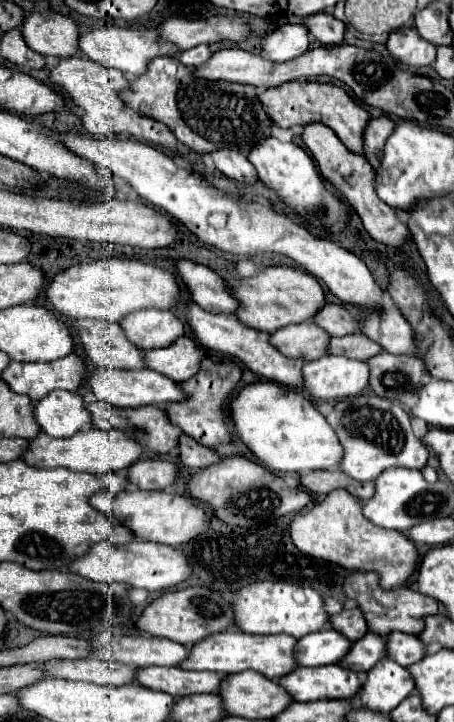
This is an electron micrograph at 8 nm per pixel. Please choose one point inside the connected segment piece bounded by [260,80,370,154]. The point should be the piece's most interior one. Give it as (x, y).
(295, 103)

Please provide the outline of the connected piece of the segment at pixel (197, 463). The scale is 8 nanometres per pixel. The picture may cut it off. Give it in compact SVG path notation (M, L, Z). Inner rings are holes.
M184 434L180 438L180 460L186 468L198 470L198 468L208 468L210 464L218 464L220 454L212 448L206 448L204 444L200 446L198 442L194 442L194 438Z

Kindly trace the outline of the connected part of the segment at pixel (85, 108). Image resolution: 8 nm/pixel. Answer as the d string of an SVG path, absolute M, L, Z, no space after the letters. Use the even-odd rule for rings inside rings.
M70 56L70 58L60 58L58 64L52 66L50 70L50 80L62 88L62 92L66 96L72 98L72 102L82 108L82 126L92 134L92 136L120 136L120 138L136 138L136 140L152 140L158 142L162 146L170 146L172 150L178 146L178 140L172 132L168 132L168 128L158 122L152 120L150 116L142 116L134 110L130 110L130 106L126 106L118 92L124 90L128 86L128 80L122 72L106 68L98 62L92 62L84 56Z

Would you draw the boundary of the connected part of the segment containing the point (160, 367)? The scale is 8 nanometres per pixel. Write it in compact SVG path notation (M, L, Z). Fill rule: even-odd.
M188 336L178 338L168 348L158 348L158 350L146 350L144 352L146 364L152 370L162 372L164 376L168 376L176 382L186 382L194 374L198 374L202 356L204 356L204 352L198 346L198 342L194 342Z

